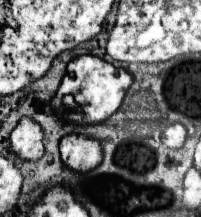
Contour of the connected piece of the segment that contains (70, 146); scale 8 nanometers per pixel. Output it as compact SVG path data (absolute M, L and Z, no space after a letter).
M70 134L60 140L60 154L64 166L74 172L90 172L102 162L102 148L98 140Z

